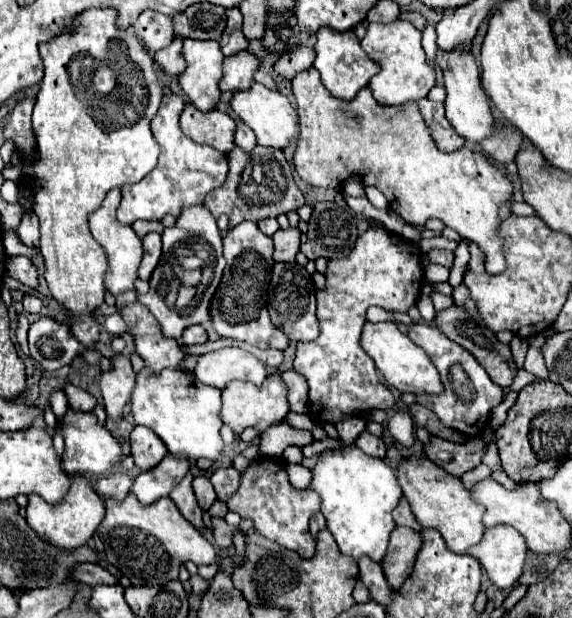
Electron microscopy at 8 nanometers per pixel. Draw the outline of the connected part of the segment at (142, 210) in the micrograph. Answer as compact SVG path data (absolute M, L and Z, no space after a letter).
M167 95L161 101L157 115L151 121L153 137L159 143L159 165L145 175L139 183L123 189L123 199L117 211L117 219L125 225L135 223L137 219L145 221L161 221L167 213L179 217L183 207L203 203L205 195L223 185L227 177L227 157L209 145L199 145L185 137L179 127L179 115L185 103L177 95Z

